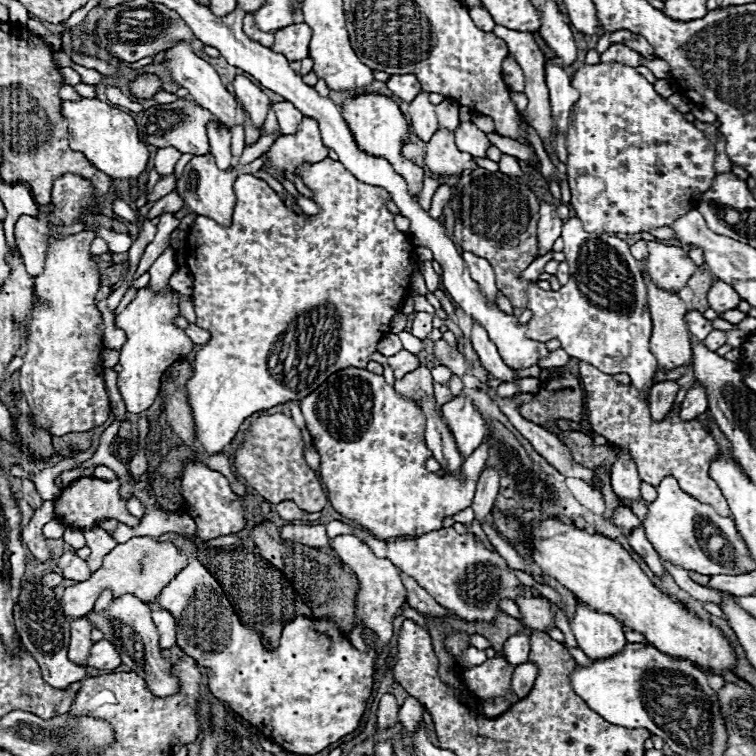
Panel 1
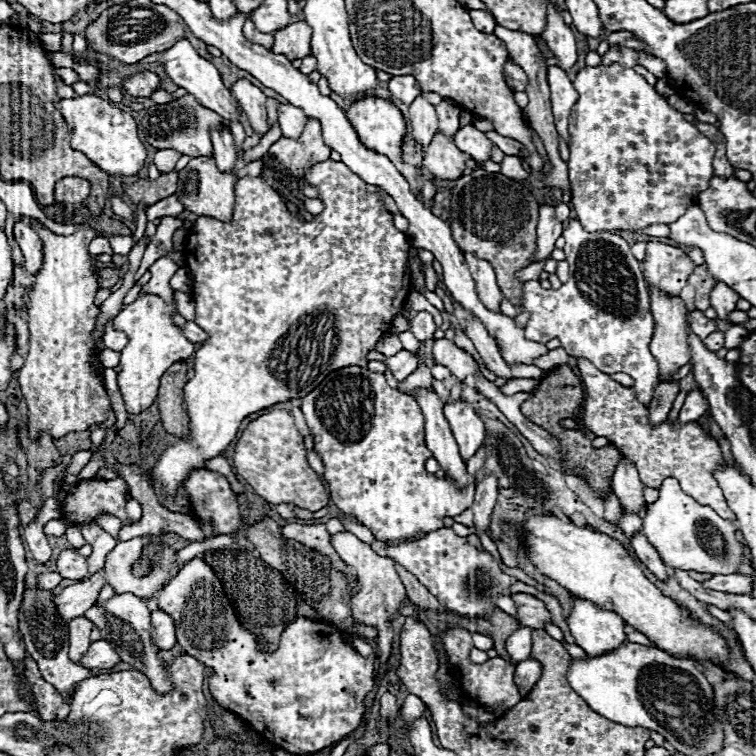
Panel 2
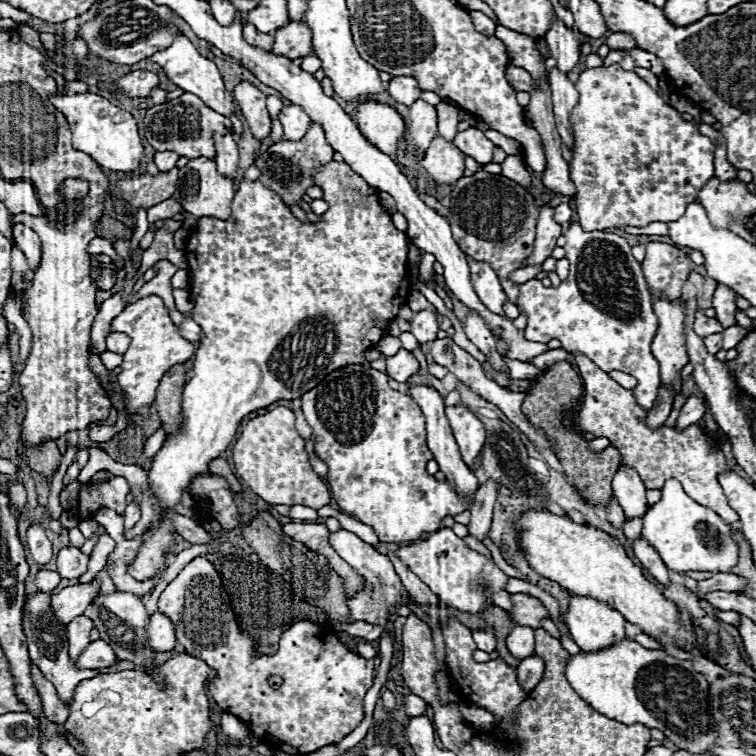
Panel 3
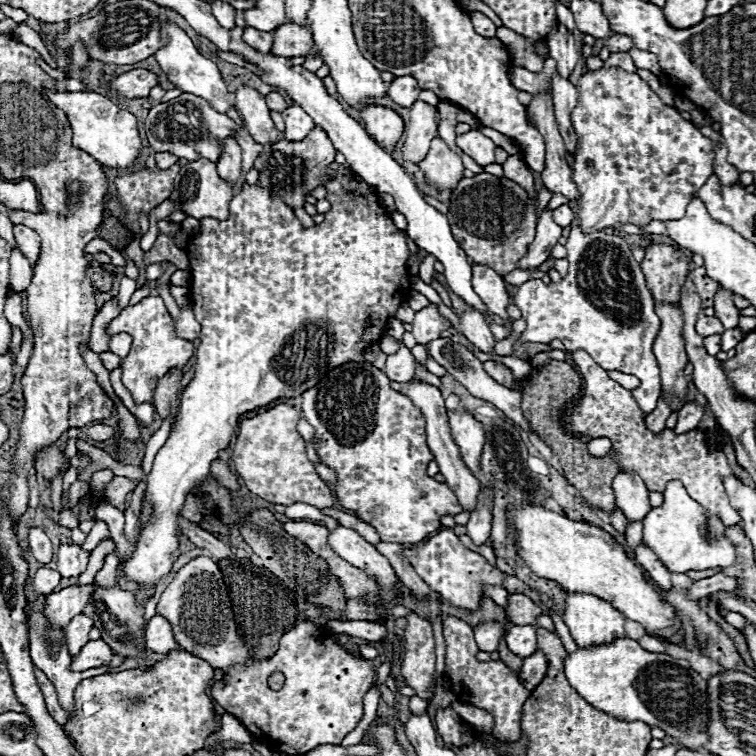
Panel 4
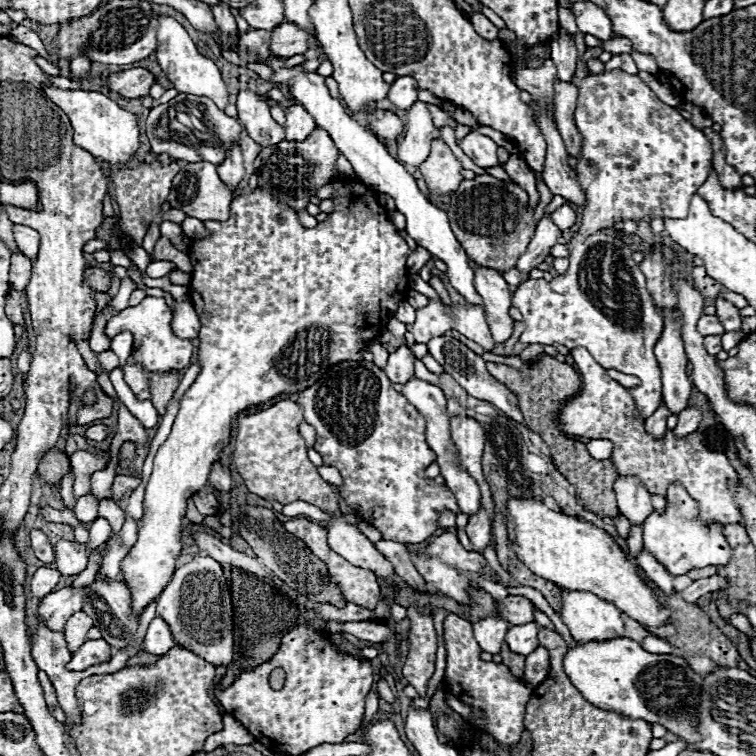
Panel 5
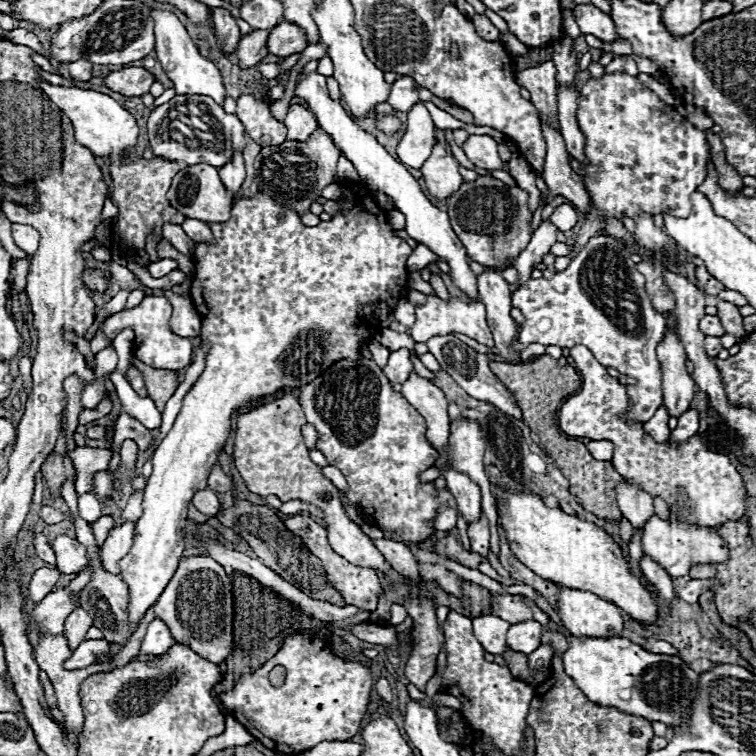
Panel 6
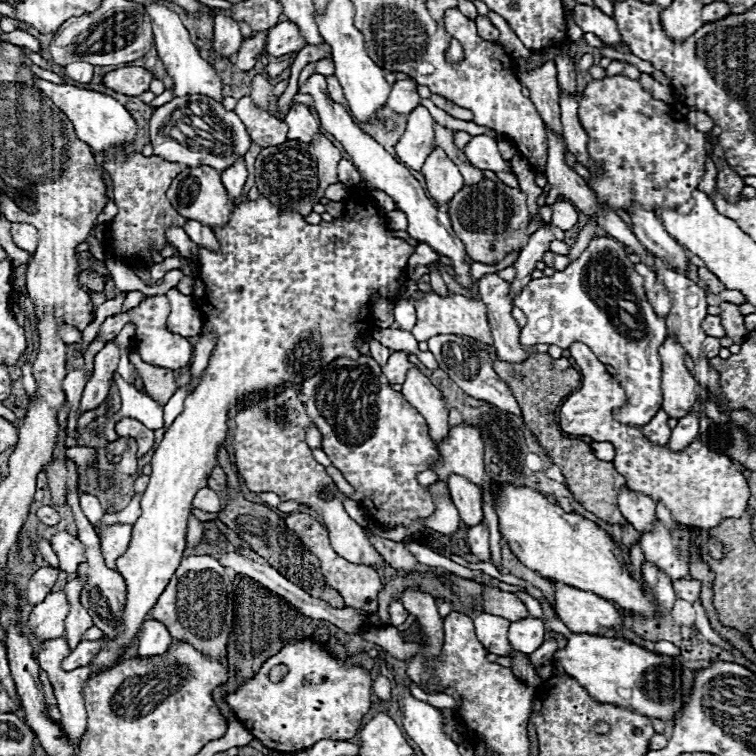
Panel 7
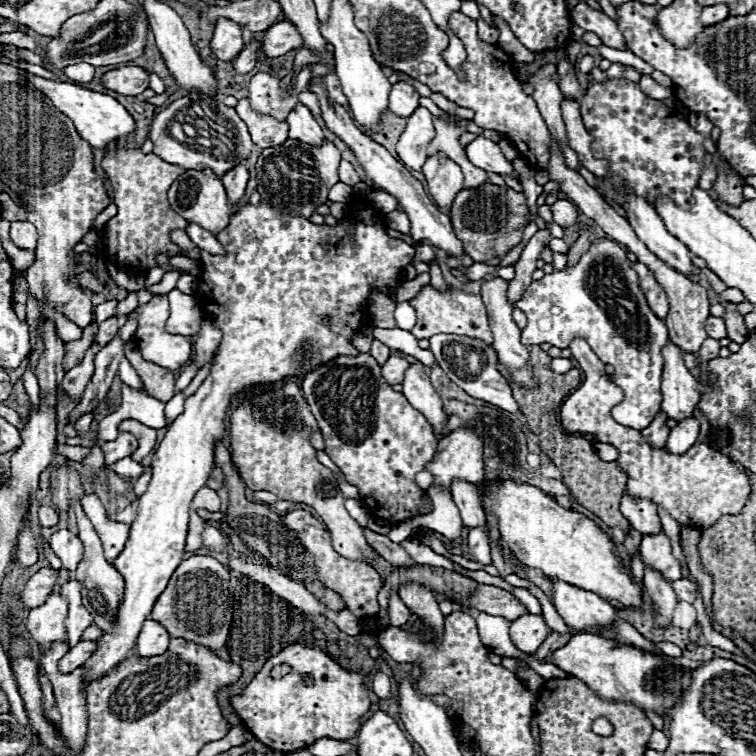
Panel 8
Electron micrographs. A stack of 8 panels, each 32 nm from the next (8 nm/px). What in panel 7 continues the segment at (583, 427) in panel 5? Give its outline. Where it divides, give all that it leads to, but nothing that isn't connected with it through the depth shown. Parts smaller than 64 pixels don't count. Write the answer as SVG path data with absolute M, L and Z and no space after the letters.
M574 342L570 346L572 358L576 360L580 372L582 372L582 386L572 392L566 402L560 408L560 426L566 434L574 434L574 436L590 436L592 440L598 442L610 442L616 448L616 458L614 464L618 468L618 472L622 472L628 480L628 488L632 492L650 496L654 502L662 502L674 516L674 520L678 524L684 526L694 526L694 528L714 528L722 518L738 518L742 516L746 502L750 498L750 490L748 490L748 482L744 478L742 472L738 472L736 466L732 466L732 460L724 454L712 452L706 444L702 444L700 440L694 440L684 452L672 452L668 446L656 446L652 444L640 428L632 428L632 426L624 426L620 422L614 420L612 412L616 408L620 408L626 400L622 386L606 372L606 366L594 356L594 352L590 352L590 348L586 348L586 344L582 342Z

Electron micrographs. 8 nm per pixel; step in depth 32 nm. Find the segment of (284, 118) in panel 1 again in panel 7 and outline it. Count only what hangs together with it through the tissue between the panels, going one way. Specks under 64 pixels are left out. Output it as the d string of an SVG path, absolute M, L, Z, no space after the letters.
M294 104L286 114L284 122L288 124L288 140L310 142L322 132L318 118L304 104Z

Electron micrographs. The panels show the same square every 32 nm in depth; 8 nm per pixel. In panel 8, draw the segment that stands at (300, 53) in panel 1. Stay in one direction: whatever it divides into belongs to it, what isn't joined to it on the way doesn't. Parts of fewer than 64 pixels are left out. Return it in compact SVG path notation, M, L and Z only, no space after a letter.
M288 20L272 24L262 36L262 50L268 58L278 58L290 50L302 48L302 36Z

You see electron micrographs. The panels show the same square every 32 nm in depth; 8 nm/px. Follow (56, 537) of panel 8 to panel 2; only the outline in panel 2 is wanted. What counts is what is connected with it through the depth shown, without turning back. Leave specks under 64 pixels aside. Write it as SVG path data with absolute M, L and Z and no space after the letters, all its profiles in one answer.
M68 548L68 550L62 550L58 560L56 560L56 566L58 566L58 572L62 578L72 578L72 580L82 580L86 574L88 574L88 568L86 568L86 556L78 554L76 548Z

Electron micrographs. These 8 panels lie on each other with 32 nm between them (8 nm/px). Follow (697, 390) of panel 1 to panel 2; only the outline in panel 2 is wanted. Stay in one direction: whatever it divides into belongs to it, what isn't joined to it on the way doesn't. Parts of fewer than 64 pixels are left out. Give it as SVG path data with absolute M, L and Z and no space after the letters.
M694 390L686 396L686 402L680 410L680 416L678 416L678 424L690 424L690 422L696 422L704 412L708 410L708 404L706 404L706 398L702 396L700 390Z

